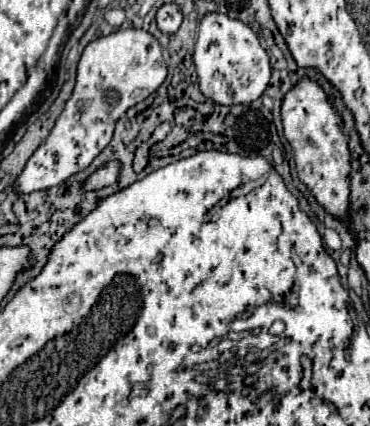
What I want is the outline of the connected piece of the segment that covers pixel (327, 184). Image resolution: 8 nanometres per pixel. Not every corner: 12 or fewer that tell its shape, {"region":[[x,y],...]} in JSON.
{"region":[[317,82],[281,106],[299,180],[347,216],[349,148]]}

